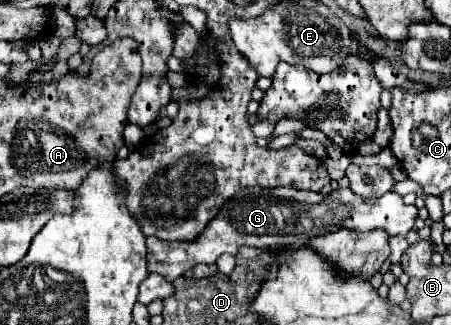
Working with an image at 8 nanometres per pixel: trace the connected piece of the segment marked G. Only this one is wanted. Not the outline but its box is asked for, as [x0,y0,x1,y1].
[148,187,416,281]

